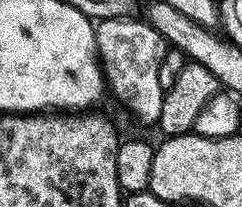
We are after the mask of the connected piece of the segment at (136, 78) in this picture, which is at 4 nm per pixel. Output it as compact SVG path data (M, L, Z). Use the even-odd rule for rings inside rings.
M111 19L110 21L100 22L96 26L97 31L97 56L101 58L101 72L105 75L105 83L110 94L117 96L117 101L125 109L130 109L139 120L145 125L156 126L160 122L161 116L163 115L163 99L165 98L165 90L159 85L159 69L160 65L164 61L165 52L167 50L167 42L161 38L159 31L155 31L155 27L151 27L148 21L144 19Z

